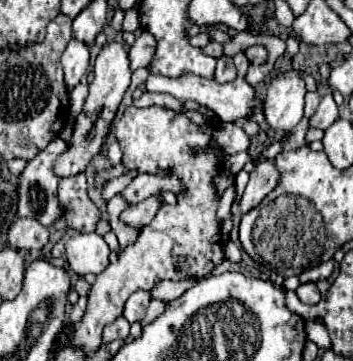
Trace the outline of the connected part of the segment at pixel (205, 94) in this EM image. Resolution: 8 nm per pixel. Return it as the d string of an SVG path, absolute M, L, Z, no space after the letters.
M239 52L233 60L235 60L235 66L237 66L237 72L239 72L239 74L237 74L237 80L233 80L233 82L229 82L229 84L217 84L215 80L205 80L205 78L193 76L193 74L189 74L189 76L179 76L177 80L169 78L169 76L149 74L149 78L147 78L147 82L145 82L145 88L147 88L147 92L167 92L167 94L175 96L175 98L181 100L181 102L185 102L185 100L195 100L195 102L199 102L201 106L207 106L209 110L217 112L217 116L221 118L221 122L237 122L237 120L241 120L241 118L247 118L247 120L249 120L249 118L253 116L255 108L261 106L261 100L257 98L255 90L243 80L243 76L245 76L245 72L247 72L247 68L249 68L249 60L245 58L245 54Z

